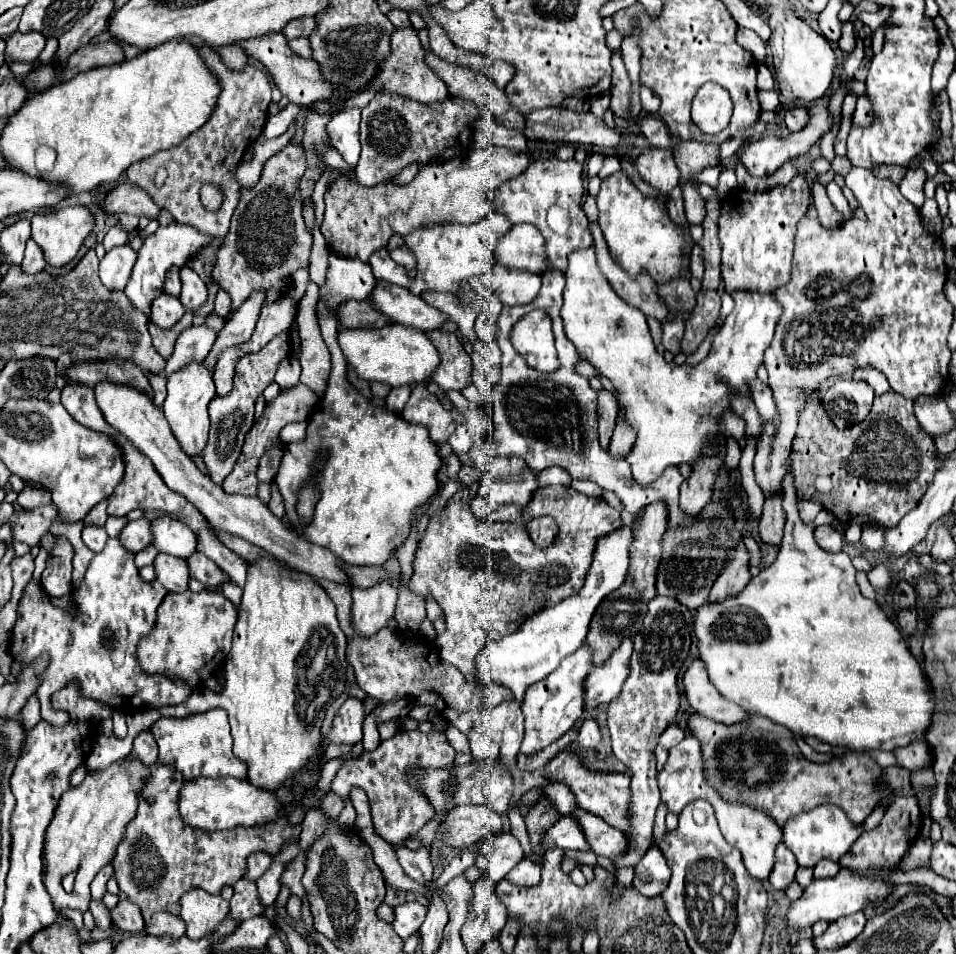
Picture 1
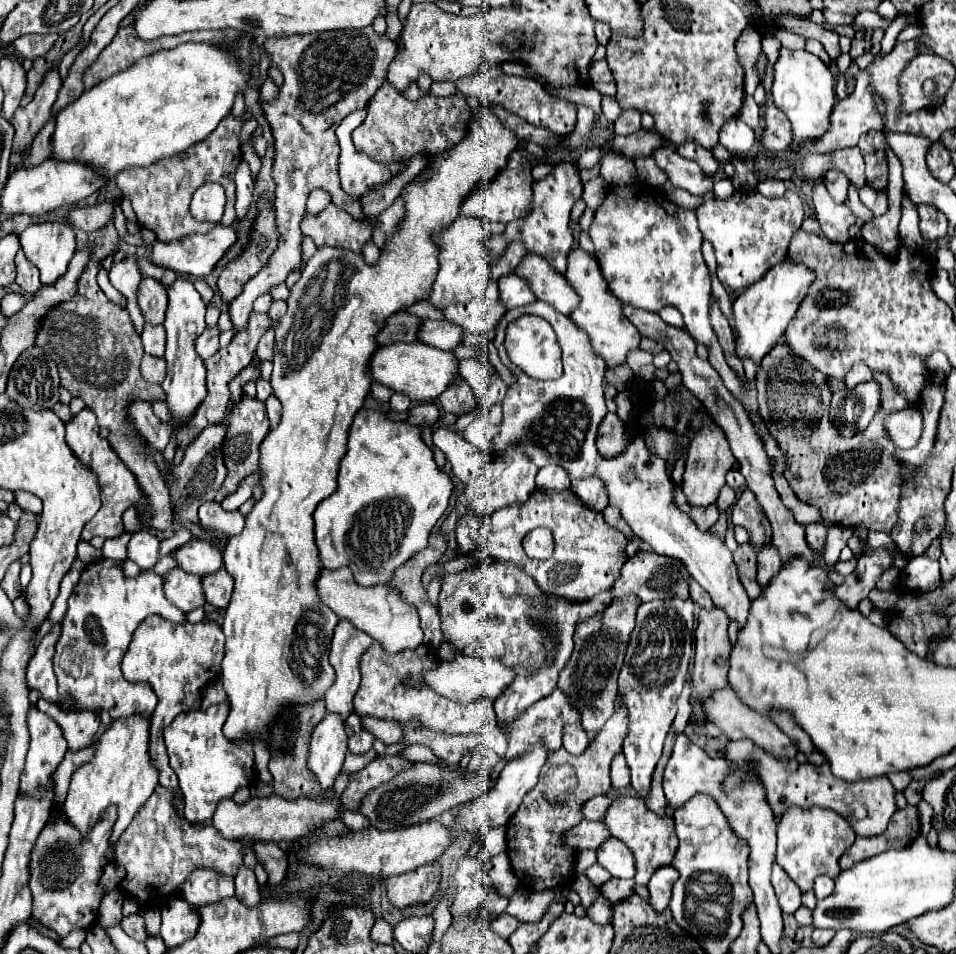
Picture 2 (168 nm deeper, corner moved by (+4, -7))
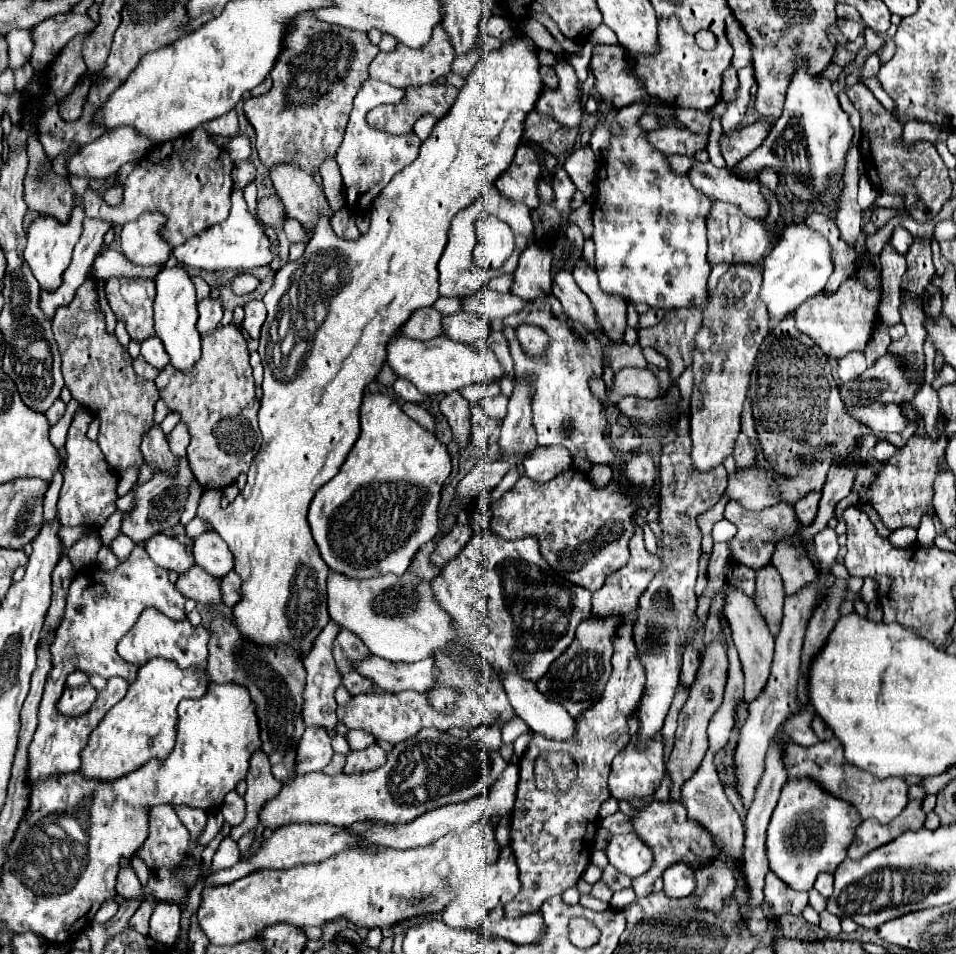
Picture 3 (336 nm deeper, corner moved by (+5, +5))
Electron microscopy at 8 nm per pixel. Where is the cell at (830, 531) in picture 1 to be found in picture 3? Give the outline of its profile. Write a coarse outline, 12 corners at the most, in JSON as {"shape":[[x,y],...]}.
{"shape":[[807,493],[795,503],[801,525],[813,523],[821,493]]}

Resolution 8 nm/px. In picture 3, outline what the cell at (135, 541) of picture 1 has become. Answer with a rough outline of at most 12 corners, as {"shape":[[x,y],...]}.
{"shape":[[155,535],[145,551],[177,575],[195,565],[193,553],[175,537]]}

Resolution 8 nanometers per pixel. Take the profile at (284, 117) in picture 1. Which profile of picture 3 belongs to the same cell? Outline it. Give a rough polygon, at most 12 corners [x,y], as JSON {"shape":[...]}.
{"shape":[[237,135],[225,147],[233,163],[247,161],[251,145],[245,135]]}

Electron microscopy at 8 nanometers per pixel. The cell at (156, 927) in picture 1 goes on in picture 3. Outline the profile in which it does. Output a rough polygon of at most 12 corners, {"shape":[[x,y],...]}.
{"shape":[[131,867],[117,877],[117,893],[125,899],[141,895],[141,883]]}

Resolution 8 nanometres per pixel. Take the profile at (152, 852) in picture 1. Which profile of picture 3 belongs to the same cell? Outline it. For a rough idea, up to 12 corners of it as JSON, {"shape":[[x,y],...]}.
{"shape":[[171,805],[153,807],[137,851],[149,869],[173,865],[189,831]]}

